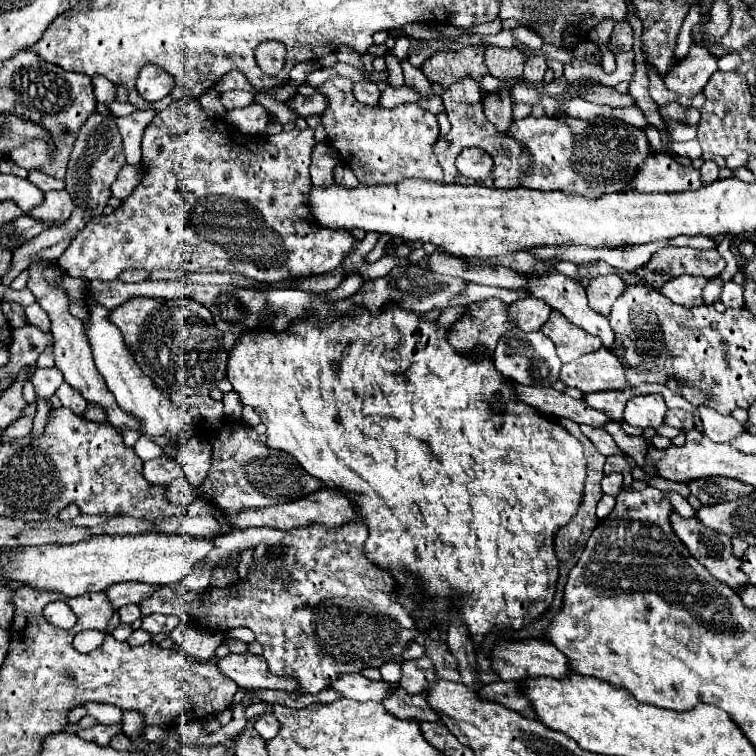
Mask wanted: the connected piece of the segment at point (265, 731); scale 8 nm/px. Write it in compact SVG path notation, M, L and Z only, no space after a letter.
M268 712L268 714L262 714L262 716L256 720L254 730L256 730L264 740L270 740L270 738L274 738L274 736L278 734L280 726L278 726L278 720L274 718L274 714Z

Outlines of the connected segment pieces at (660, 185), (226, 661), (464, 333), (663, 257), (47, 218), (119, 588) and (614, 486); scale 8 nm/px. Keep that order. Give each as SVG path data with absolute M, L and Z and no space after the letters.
M650 154L644 166L634 176L630 190L636 192L688 192L704 186L700 170L690 166L680 166L666 154Z
M228 654L216 662L218 670L234 680L240 688L246 690L264 690L264 688L276 688L276 690L298 690L298 682L294 678L276 678L268 672L266 660L262 656L252 654Z
M490 298L472 304L450 328L448 342L460 350L460 354L470 354L470 358L488 358L494 352L498 338L514 328L516 322L508 318L508 306Z
M660 248L652 254L650 262L644 266L652 272L678 278L682 274L690 276L716 276L716 250L694 250L694 248Z
M52 190L44 194L42 206L34 206L30 218L38 218L40 222L64 224L74 210L74 202L66 190Z
M118 582L104 590L106 598L110 600L114 610L120 610L126 604L138 604L140 600L148 598L154 592L154 584L140 584L140 582Z
M608 474L602 478L602 492L604 494L610 494L610 496L616 496L618 490L622 486L622 474Z

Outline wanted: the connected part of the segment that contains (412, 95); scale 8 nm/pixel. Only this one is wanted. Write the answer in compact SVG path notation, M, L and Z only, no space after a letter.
M388 86L382 92L382 102L378 102L378 106L382 108L394 108L398 104L406 104L406 102L420 102L424 96L420 96L418 92L414 92L410 86L402 86L402 88L392 88Z

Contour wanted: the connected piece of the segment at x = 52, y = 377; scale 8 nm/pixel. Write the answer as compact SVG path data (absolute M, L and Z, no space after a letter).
M56 366L54 368L36 368L34 374L30 376L30 382L36 388L36 396L48 400L58 390L58 386L64 382L64 378Z

